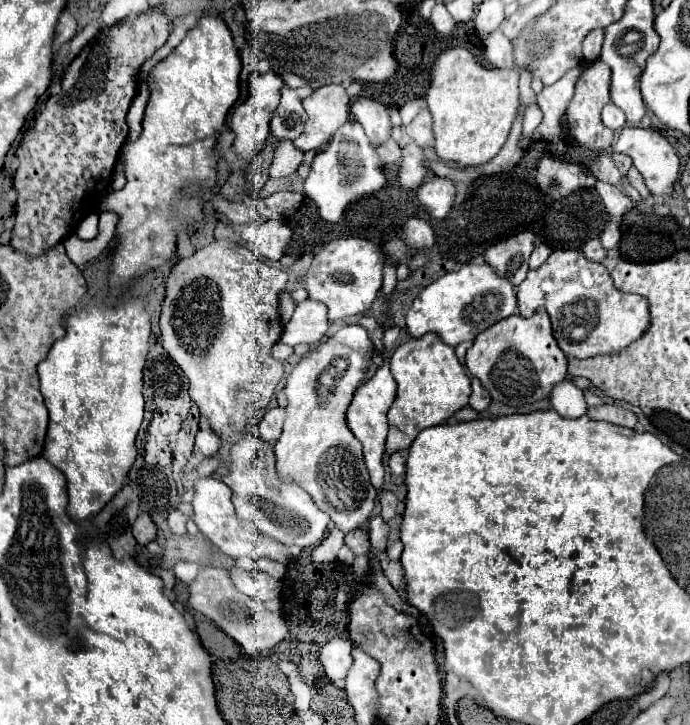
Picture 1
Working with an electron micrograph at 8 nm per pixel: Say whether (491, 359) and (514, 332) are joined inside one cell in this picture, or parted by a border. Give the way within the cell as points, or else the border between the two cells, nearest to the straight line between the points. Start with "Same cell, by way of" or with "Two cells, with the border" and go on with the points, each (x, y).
Same cell, by way of (498, 345)

